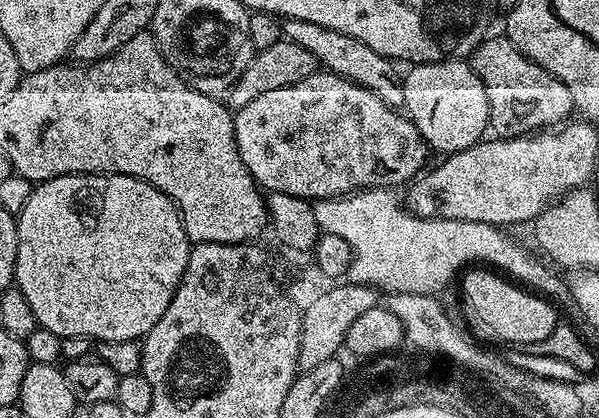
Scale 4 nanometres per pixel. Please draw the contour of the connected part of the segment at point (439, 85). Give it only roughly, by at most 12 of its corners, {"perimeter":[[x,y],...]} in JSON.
{"perimeter":[[467,60],[412,65],[402,109],[429,150],[461,153],[490,129]]}

